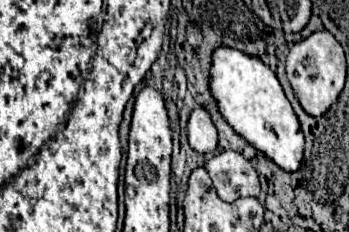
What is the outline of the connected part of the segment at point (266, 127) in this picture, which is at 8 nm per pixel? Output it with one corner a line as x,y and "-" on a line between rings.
217,47
211,53
209,89
217,101
223,119
249,141
257,151
269,157
283,171
297,171
303,159
303,133
299,119
283,93
277,75
255,55
243,53
233,47

